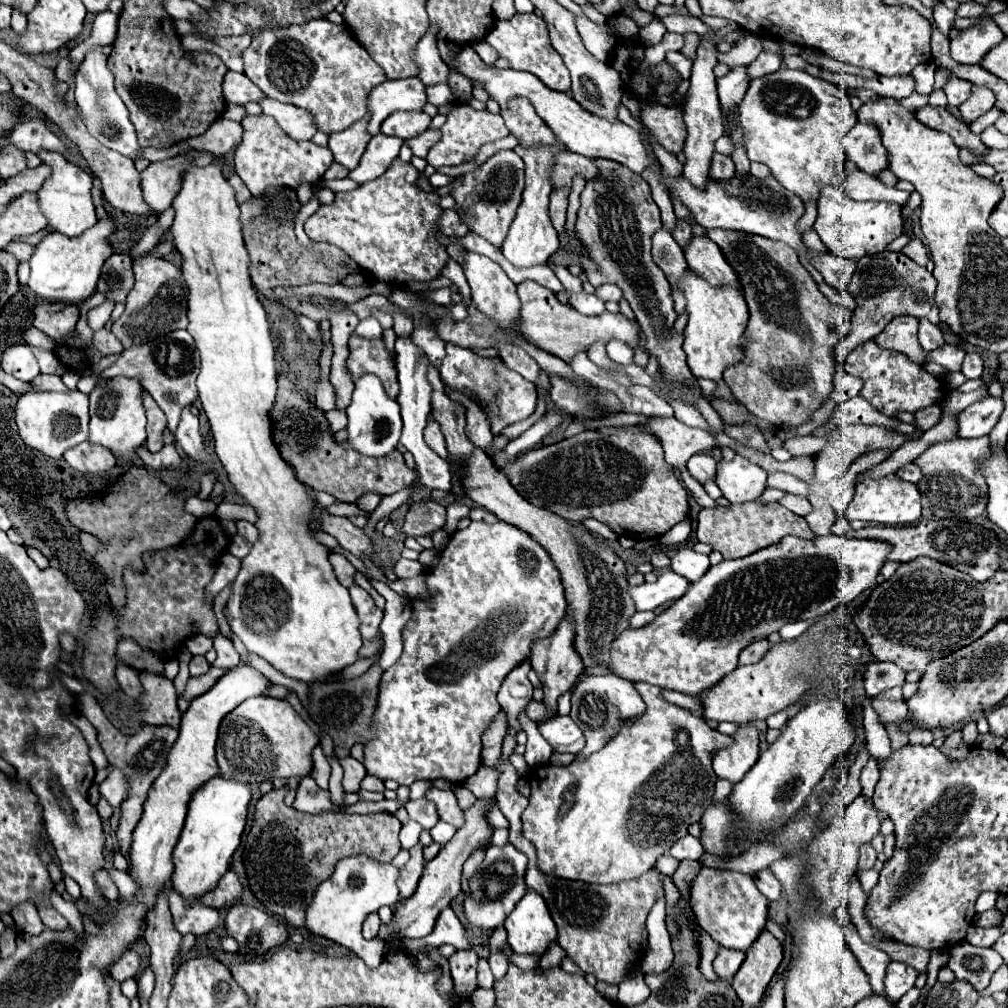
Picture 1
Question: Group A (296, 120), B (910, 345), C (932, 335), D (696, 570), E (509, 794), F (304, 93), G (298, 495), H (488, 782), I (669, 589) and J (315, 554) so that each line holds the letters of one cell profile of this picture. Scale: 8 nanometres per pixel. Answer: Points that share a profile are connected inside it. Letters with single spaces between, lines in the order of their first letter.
A
B
C
D
E
F
G J
H
I

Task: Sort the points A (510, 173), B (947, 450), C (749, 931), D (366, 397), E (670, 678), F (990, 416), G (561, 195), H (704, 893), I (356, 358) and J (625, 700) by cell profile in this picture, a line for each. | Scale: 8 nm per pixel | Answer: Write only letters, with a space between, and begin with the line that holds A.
A
B
C H
D
E
F
G
I
J

